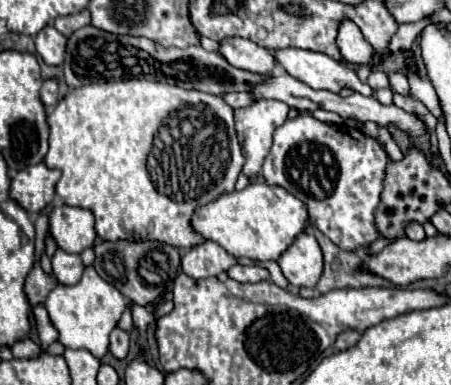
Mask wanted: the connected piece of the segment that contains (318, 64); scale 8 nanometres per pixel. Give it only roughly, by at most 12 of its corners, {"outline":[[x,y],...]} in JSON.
{"outline":[[276,50],[288,74],[316,90],[374,92],[326,54]]}

